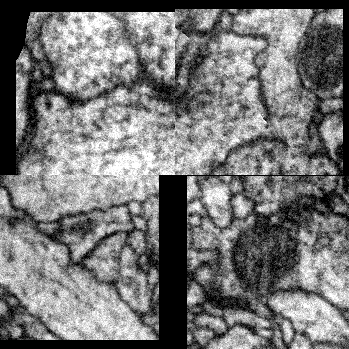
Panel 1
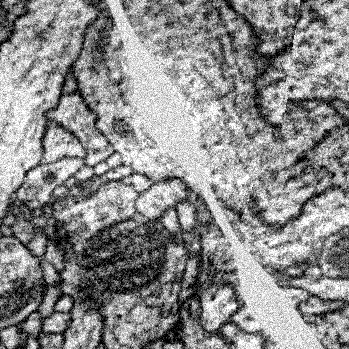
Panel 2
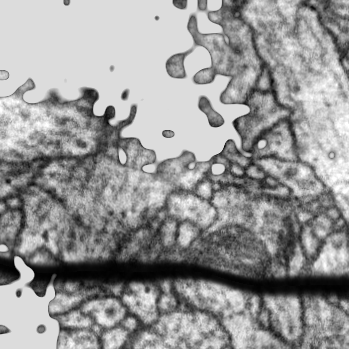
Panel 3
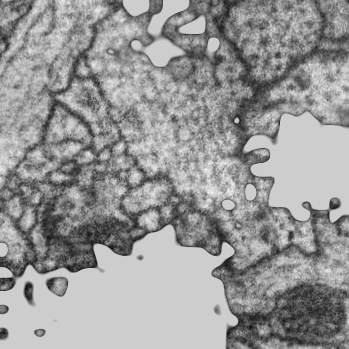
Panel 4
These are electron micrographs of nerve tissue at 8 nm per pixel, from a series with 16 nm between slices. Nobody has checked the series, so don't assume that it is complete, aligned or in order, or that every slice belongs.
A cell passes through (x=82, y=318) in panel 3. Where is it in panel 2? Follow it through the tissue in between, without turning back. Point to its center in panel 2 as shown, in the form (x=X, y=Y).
(x=315, y=306)

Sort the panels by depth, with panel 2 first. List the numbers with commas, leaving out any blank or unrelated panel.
2, 3, 4, 1

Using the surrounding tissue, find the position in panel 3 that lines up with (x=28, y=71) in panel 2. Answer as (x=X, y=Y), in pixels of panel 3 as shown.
(x=306, y=65)

